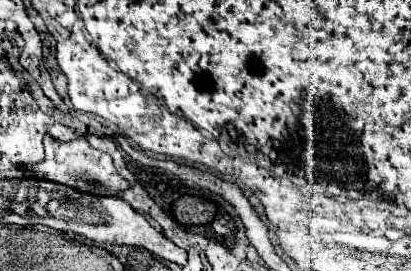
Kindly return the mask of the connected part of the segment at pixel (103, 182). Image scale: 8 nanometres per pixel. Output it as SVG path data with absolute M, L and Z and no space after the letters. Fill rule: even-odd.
M46 138L44 150L46 150L44 162L40 162L36 166L28 166L28 172L38 176L38 178L60 182L60 184L66 184L66 186L72 186L72 188L78 188L82 192L90 192L90 194L96 194L96 196L114 196L128 186L128 182L122 180L118 176L118 172L114 170L112 158L104 152L90 148L90 144L86 140L74 140L74 142L64 144L64 142ZM80 180L88 182L90 186L76 186L76 182L80 182Z

